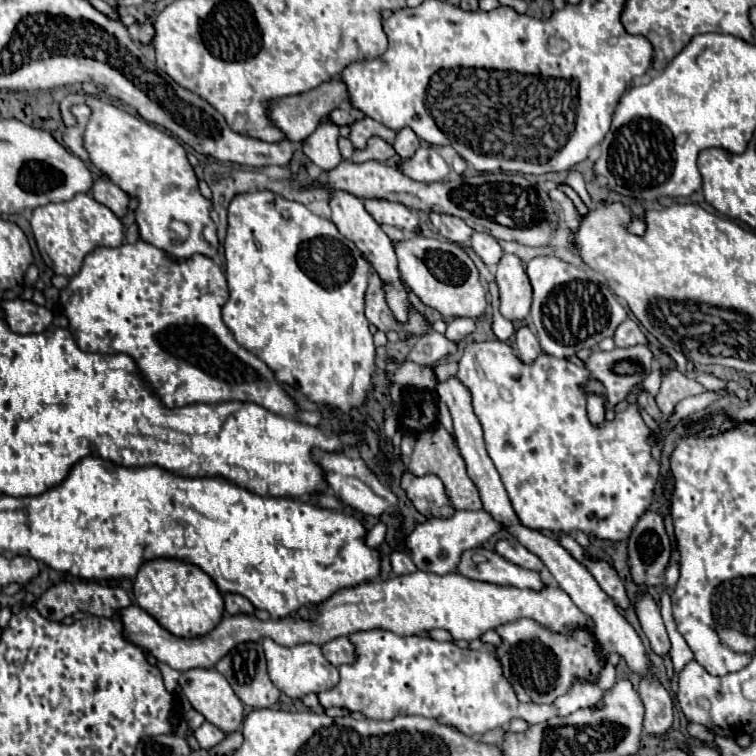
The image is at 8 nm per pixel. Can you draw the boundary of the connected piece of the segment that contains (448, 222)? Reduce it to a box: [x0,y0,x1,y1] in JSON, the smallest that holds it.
[429,213,473,243]

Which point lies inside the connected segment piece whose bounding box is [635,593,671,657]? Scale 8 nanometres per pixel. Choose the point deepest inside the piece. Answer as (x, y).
(647, 610)

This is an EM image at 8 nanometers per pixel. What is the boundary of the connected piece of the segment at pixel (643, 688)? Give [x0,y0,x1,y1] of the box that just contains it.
[637,677,673,737]

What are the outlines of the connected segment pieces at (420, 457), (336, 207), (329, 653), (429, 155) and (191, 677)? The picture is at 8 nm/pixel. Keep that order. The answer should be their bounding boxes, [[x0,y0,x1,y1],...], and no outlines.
[[407,425,483,511],[331,191,409,321],[321,637,355,667],[399,147,451,183],[179,669,245,735]]

